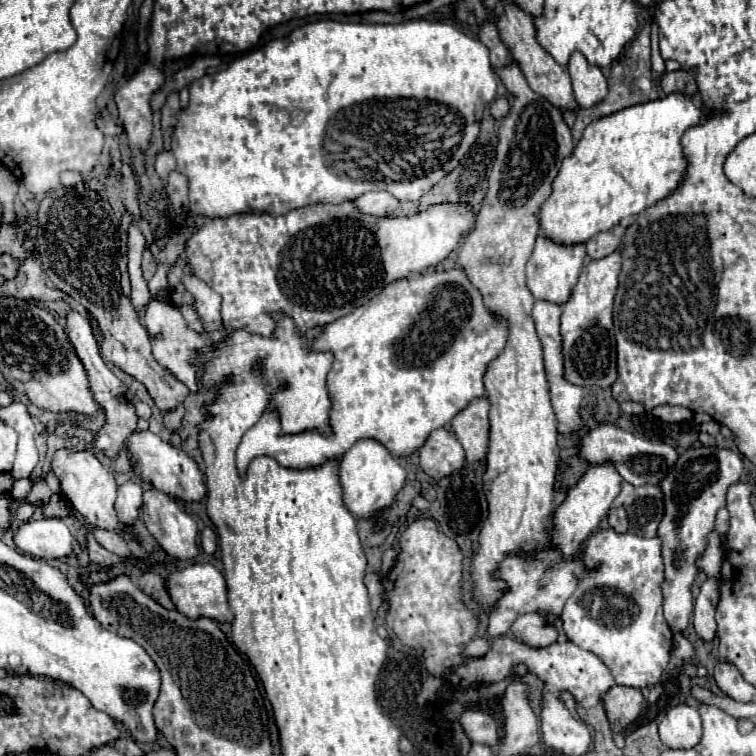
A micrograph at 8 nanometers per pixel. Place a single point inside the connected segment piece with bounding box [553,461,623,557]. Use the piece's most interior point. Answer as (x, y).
(587, 503)

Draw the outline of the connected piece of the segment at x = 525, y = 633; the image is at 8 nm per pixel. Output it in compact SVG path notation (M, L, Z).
M527 613L521 615L513 627L511 633L523 641L529 647L547 647L557 641L557 627L553 623L547 623L547 619L539 613Z

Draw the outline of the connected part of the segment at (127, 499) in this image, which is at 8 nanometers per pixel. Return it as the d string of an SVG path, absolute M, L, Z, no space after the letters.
M127 481L119 487L117 491L117 501L115 501L115 511L117 511L117 517L121 521L121 525L125 529L131 529L135 527L137 523L137 517L139 517L139 507L141 507L141 487L133 481Z

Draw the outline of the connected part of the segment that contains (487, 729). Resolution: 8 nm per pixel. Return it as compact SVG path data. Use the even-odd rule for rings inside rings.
M469 709L461 715L461 727L471 743L495 747L499 743L499 725L487 711Z

